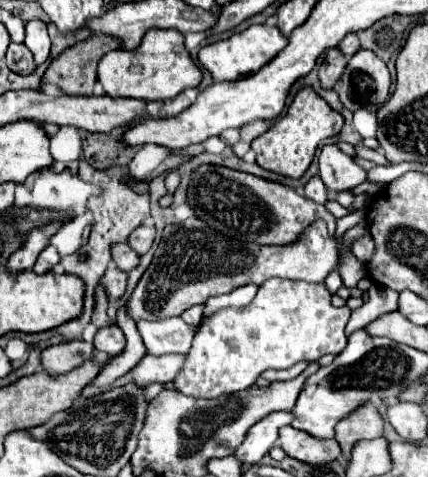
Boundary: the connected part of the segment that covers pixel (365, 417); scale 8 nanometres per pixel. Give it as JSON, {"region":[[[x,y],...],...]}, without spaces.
{"region":[[[363,403],[351,415],[343,417],[335,425],[335,439],[343,449],[343,457],[349,459],[351,449],[361,439],[375,439],[383,435],[383,419],[373,403]]]}

